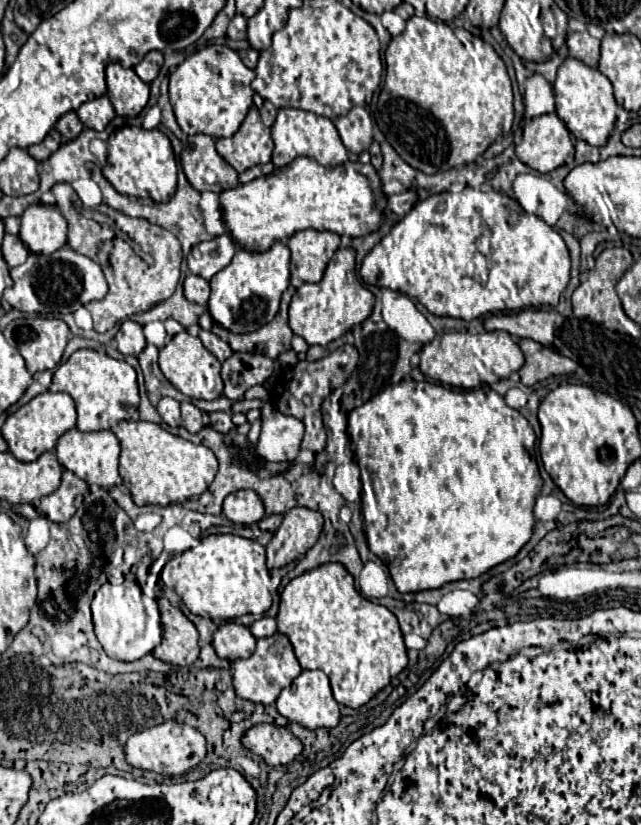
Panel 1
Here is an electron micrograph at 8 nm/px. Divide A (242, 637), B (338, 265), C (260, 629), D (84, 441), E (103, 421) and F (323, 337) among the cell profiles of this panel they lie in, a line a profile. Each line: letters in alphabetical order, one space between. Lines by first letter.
A
B F
C
D
E

